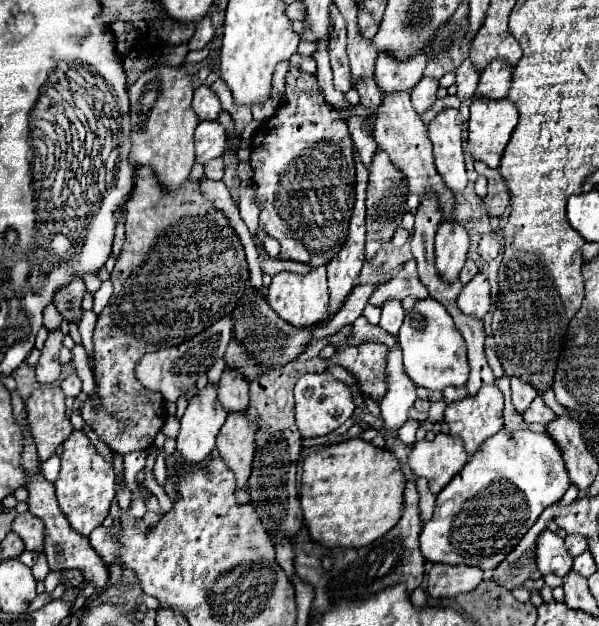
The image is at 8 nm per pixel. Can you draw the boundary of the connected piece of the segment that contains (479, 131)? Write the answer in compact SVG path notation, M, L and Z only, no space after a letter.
M474 97L470 105L470 137L466 149L472 153L474 159L484 161L488 167L496 169L500 165L500 157L506 149L506 143L518 123L518 109L510 97L504 99L488 99L488 97Z

